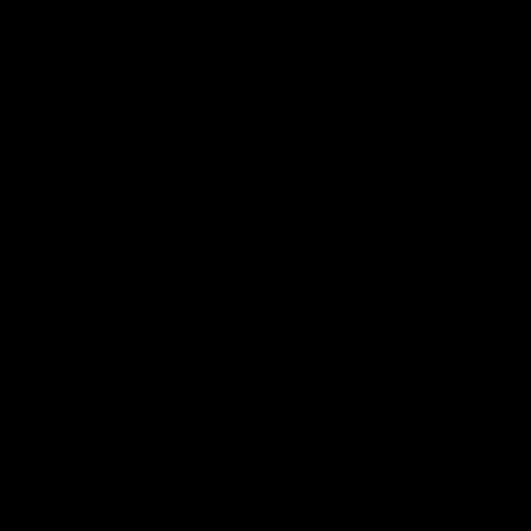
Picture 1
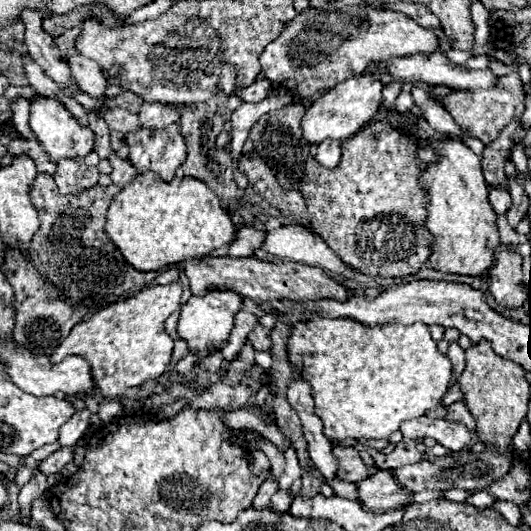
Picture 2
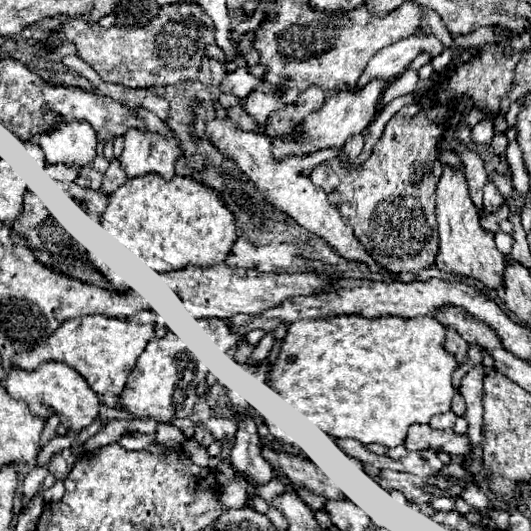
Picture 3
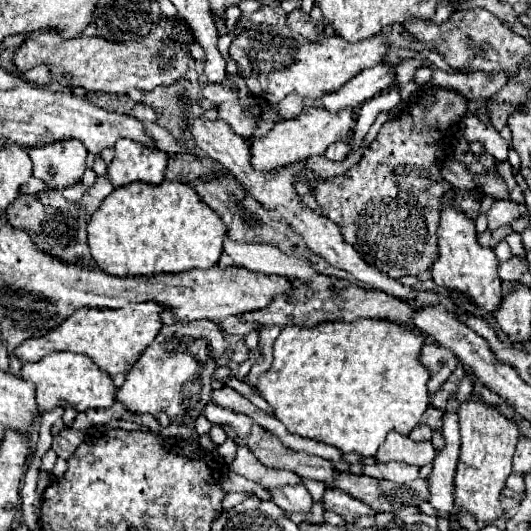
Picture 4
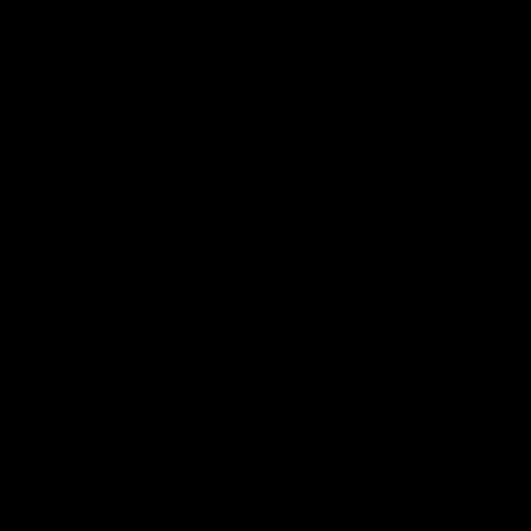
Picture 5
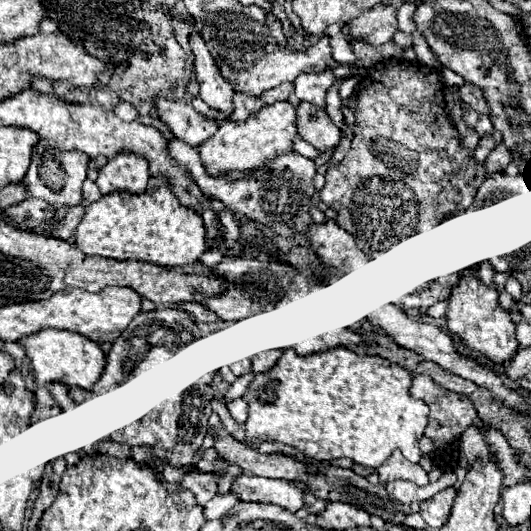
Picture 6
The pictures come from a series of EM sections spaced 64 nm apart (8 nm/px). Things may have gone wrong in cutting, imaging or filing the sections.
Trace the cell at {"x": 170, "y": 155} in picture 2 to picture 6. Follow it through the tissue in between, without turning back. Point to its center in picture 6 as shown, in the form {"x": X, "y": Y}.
{"x": 128, "y": 173}

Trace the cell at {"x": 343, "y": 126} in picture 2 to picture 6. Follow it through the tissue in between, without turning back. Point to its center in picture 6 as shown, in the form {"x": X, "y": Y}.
{"x": 234, "y": 147}

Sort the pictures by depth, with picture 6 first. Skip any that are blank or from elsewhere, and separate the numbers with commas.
6, 4, 3, 2

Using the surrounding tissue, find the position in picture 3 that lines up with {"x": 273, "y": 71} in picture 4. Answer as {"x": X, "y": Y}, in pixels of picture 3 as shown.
{"x": 292, "y": 61}

